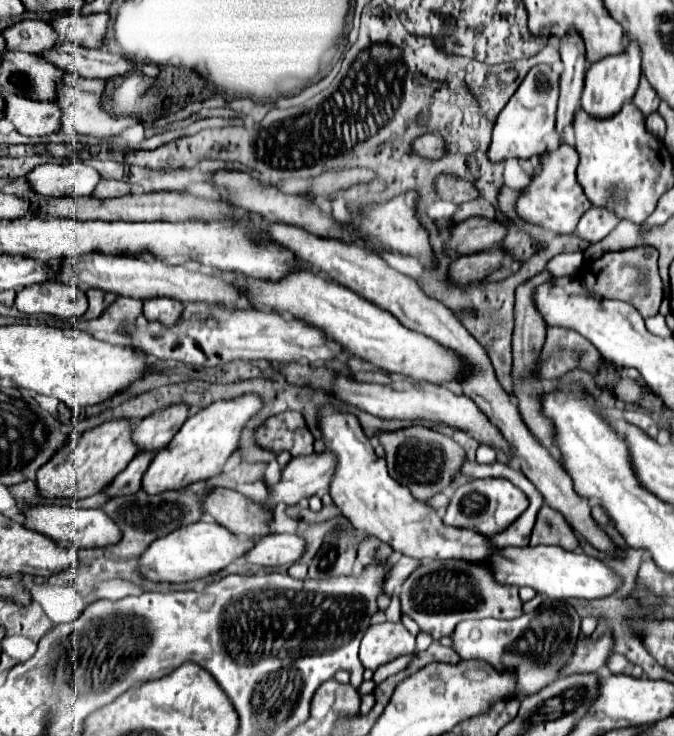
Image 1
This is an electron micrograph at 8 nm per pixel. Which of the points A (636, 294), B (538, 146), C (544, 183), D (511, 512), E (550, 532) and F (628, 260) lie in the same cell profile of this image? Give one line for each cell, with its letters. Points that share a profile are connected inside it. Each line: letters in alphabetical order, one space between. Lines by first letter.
A F
B
C
D
E

